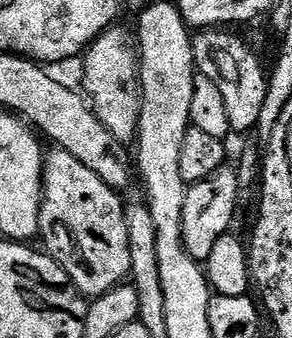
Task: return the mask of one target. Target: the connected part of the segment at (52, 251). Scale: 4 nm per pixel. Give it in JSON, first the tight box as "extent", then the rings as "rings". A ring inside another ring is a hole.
{"extent":[39,146,132,300],"rings":[[[56,146],[52,147],[51,150],[48,149],[46,151],[43,164],[43,197],[40,201],[39,209],[39,236],[40,239],[43,238],[46,253],[48,253],[50,257],[54,259],[60,267],[62,267],[63,271],[69,276],[72,284],[74,284],[74,286],[79,290],[80,294],[91,300],[107,293],[107,291],[112,290],[115,286],[124,283],[131,273],[132,257],[129,253],[129,232],[124,216],[126,205],[123,200],[120,200],[120,198],[122,197],[118,194],[118,191],[105,184],[105,182],[101,180],[101,178],[97,176],[91,168],[86,168],[85,164],[81,163],[81,160],[77,160],[77,158],[69,154],[69,152],[65,152],[64,149]]]}

